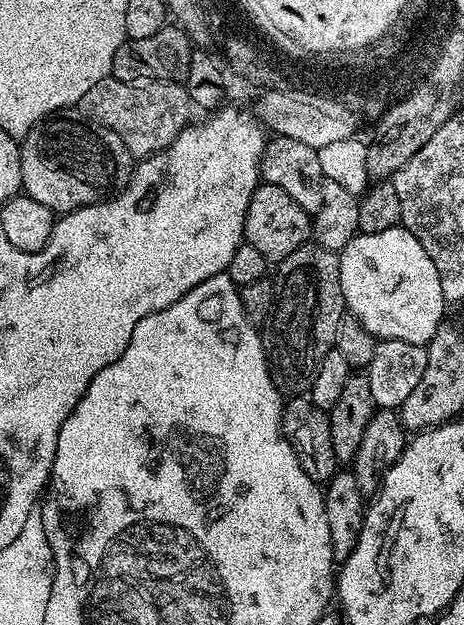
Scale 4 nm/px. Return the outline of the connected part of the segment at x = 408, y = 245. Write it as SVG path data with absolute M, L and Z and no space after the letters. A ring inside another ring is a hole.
M401 224L393 228L385 228L385 232L373 232L372 234L356 234L353 240L349 240L346 248L338 251L339 267L341 268L341 292L343 293L343 304L346 313L350 317L358 320L359 325L363 326L377 340L388 338L389 340L405 340L409 344L417 344L422 346L430 342L433 332L437 332L439 326L444 325L443 309L445 303L443 301L443 293L441 292L441 276L437 272L437 264L433 264L433 260L429 260L429 252L425 252L425 248L421 248L421 240L417 240L417 236L413 236L413 232L409 232Z

